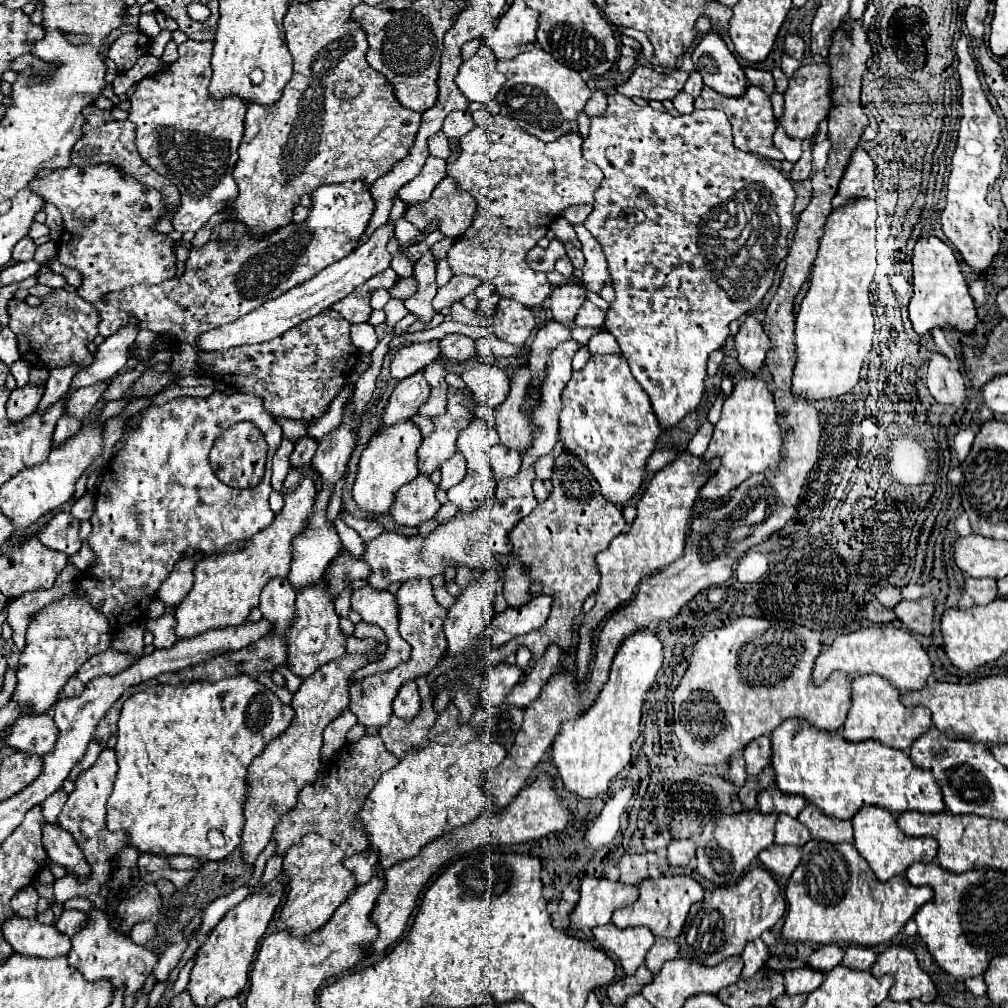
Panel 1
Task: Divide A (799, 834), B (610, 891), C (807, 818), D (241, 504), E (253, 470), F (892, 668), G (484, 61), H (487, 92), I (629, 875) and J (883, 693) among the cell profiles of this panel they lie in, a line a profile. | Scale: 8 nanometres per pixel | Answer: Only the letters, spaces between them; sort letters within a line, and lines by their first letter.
A
B
C
D
E
F
G H
I
J

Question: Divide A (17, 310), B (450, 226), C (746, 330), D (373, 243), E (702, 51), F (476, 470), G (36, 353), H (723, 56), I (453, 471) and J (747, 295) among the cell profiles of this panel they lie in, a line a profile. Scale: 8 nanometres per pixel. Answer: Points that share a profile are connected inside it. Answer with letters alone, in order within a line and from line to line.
A G
B
C
D
E H
F
I
J

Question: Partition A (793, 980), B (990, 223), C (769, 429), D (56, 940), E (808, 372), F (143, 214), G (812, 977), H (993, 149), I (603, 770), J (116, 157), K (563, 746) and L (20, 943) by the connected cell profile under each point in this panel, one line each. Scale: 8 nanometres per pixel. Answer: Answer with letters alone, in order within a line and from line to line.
A G
B H
C
D L
E
F
I K
J

